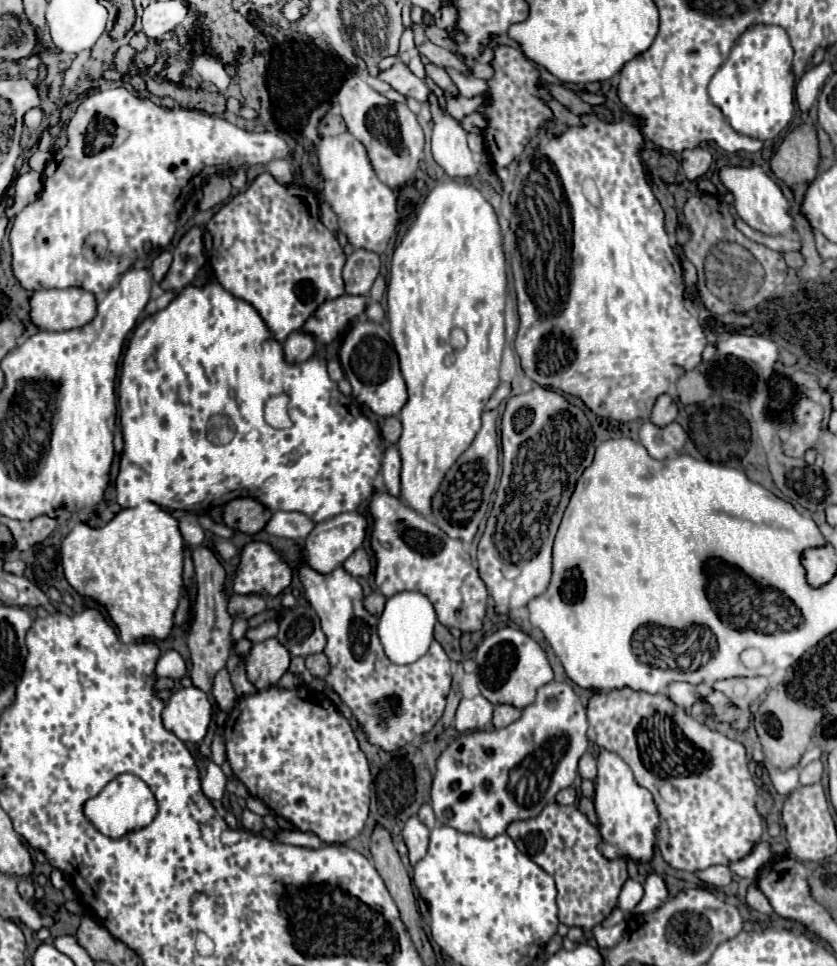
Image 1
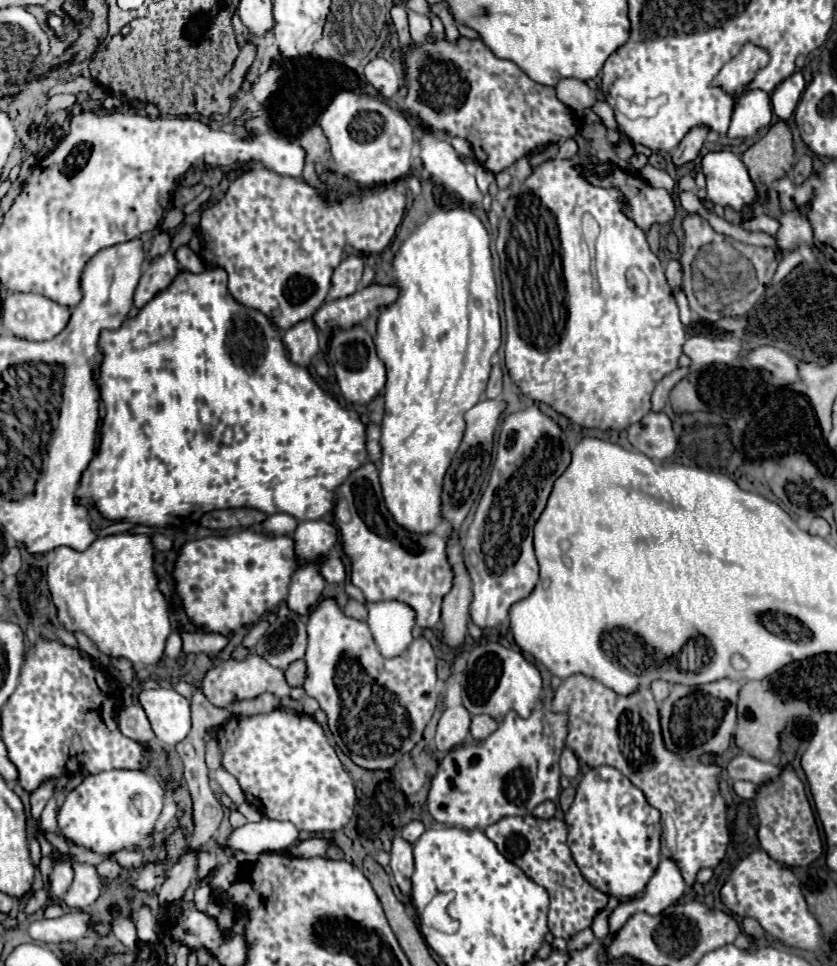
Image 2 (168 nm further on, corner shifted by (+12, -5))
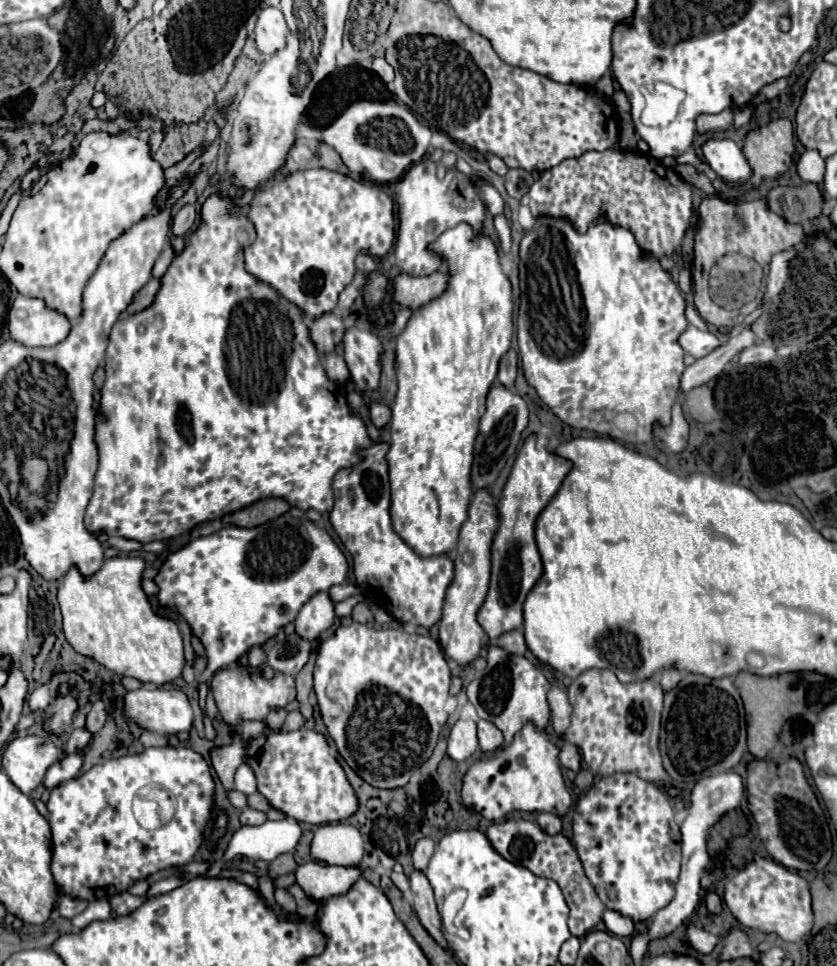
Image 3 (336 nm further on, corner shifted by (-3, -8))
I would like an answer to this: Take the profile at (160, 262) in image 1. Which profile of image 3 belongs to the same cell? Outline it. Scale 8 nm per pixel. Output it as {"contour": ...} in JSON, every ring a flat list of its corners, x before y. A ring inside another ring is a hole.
{"contour":[[191,204,183,206,183,208,177,212,177,216,173,218,173,224,171,224,173,236,185,236,185,234,191,230,195,218,197,218,195,206,191,206]]}

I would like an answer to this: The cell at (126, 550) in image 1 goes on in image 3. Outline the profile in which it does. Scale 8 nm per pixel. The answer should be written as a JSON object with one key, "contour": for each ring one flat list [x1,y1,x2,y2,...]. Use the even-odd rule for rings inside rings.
{"contour":[[141,556,107,558,91,576,83,576,71,566,59,582,63,630,79,654,95,658,107,670,147,684,165,684,183,670,183,638,177,622,157,614,151,606,141,586,143,570,145,560]]}

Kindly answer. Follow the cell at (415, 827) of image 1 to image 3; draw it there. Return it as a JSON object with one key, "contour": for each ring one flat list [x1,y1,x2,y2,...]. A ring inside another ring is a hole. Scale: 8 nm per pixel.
{"contour":[[413,868,409,882,411,882,411,892,413,892,413,910,417,912,423,928,437,940,437,944,441,944,445,950,449,950,449,946,443,938,443,932,441,932,441,918,435,908,433,888,431,888,425,872]]}

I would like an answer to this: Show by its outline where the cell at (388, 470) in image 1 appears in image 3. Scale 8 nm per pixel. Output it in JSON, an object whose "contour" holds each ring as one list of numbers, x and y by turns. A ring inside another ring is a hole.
{"contour":[[381,402,371,404,369,414,371,414,371,422,373,422,379,430,383,430,383,428,391,422,391,410,389,410,385,404,381,404]]}

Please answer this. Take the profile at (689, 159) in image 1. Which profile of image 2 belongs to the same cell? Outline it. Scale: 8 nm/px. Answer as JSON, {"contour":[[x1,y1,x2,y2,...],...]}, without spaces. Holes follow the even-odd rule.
{"contour":[[692,127,692,131,688,131,688,135,680,141,680,145,672,149,672,161,676,165,694,161,700,153,700,147,702,147,706,135,708,135,708,127]]}

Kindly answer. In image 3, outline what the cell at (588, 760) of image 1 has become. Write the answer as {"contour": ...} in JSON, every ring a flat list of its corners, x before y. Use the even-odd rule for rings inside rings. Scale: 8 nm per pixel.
{"contour":[[563,740,559,744,559,748,561,748,561,764,563,764,563,768,579,772,581,770,581,754,579,754,579,750,573,744,569,744,567,740]]}

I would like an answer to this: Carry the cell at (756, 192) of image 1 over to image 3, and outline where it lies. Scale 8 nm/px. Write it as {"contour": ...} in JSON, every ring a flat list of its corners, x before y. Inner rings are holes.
{"contour":[[709,140,703,144,703,156,725,182,745,184,751,178,751,166,743,156,743,148,733,140]]}

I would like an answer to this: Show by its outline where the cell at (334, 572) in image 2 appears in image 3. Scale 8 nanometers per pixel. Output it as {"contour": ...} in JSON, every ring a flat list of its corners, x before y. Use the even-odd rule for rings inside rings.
{"contour":[[289,514,279,516,257,528,227,526,215,534,189,542,175,554,169,554,155,578,159,586,159,602,177,608,189,622,193,634,203,642,208,663,204,672,196,678,196,687,207,683,213,672,239,660,251,646,265,644,279,628,293,622,299,608,317,592,329,590,335,584,343,584,349,572,349,564,329,534,317,528,311,520,293,518]]}

